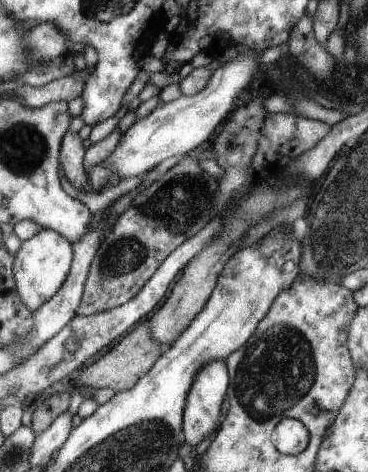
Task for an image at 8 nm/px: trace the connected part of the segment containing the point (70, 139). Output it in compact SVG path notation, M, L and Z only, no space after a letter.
M69 131L60 140L59 148L61 170L66 180L79 192L80 188L88 183L88 178L85 178L81 165L84 153L81 141L77 133Z

